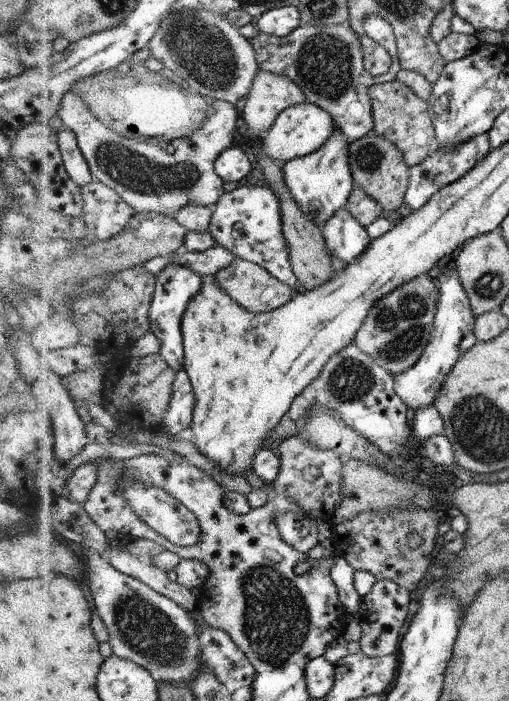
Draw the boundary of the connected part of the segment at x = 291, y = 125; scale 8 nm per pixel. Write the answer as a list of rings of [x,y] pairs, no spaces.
[[[305,101],[287,108],[280,115],[275,126],[264,136],[264,152],[272,156],[274,160],[278,160],[281,165],[285,165],[291,159],[311,155],[322,148],[324,143],[331,138],[333,131],[335,131],[335,123],[331,113],[327,109],[320,108],[319,105]]]

